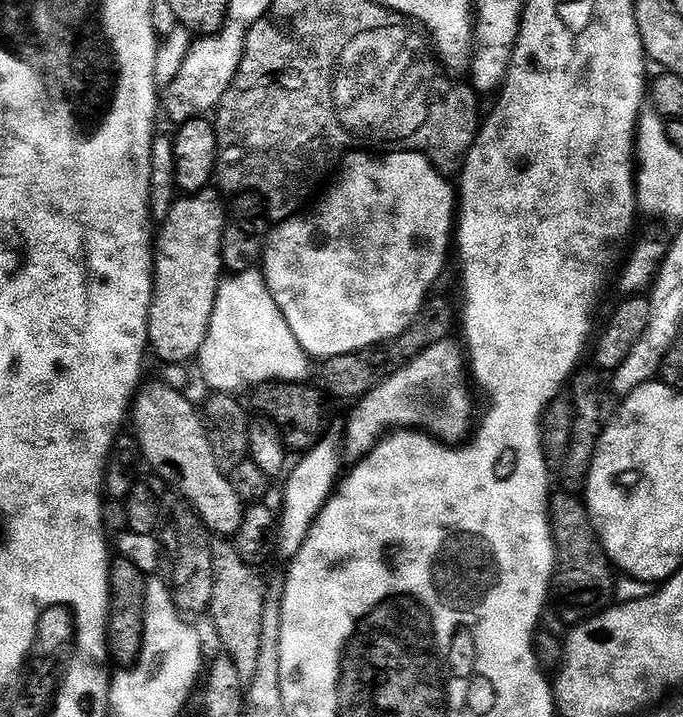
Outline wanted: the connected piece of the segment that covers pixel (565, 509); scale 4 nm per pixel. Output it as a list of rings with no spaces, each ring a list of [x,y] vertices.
[[[553,491],[548,501],[548,522],[552,525],[552,541],[556,543],[556,571],[550,592],[561,618],[568,626],[575,626],[613,603],[617,581],[612,580],[613,565],[600,547],[600,537],[592,527],[585,501],[571,491],[563,491]]]

